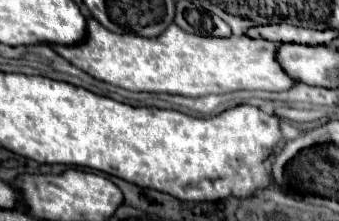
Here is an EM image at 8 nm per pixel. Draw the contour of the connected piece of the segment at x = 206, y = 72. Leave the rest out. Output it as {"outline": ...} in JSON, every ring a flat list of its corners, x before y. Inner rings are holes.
{"outline":[[95,19,87,21,87,41,81,45,51,45,61,57,79,69,87,71,99,81,123,87,127,91,147,91,147,93,171,93,185,97,221,95,239,89,261,89,261,91,285,91,295,85,295,81,283,71,277,61,279,45,265,39,249,37,201,37,189,35,175,23,165,29,155,39,145,39,139,35,119,35]]}

